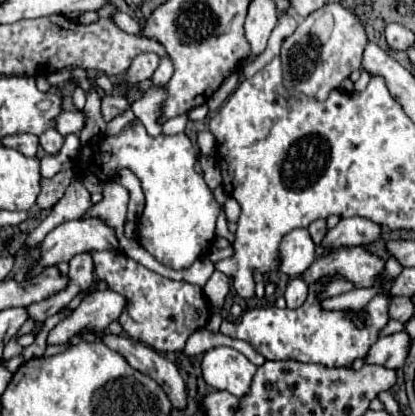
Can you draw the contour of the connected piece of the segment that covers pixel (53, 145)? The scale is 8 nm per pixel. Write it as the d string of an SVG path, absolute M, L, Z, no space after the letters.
M48 128L48 130L40 136L40 146L42 146L48 154L58 154L60 148L62 148L62 142L64 142L64 138L62 138L54 128Z

